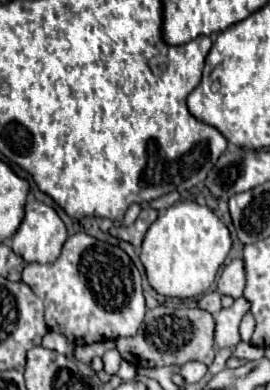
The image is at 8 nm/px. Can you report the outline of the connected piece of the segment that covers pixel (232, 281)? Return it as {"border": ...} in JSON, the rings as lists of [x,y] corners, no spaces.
{"border":[[[236,258],[222,270],[218,278],[218,292],[220,296],[230,296],[236,300],[236,298],[242,298],[244,286],[246,286],[244,266],[242,266],[242,260]]]}

